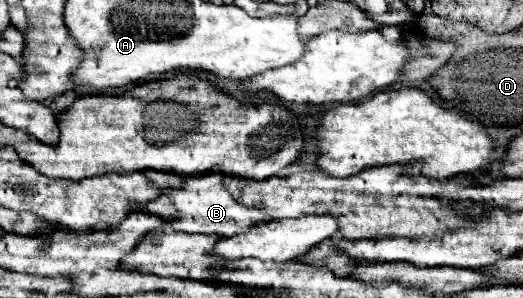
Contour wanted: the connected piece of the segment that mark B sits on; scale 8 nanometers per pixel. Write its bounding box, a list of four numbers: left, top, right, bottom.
[145,173,269,237]

